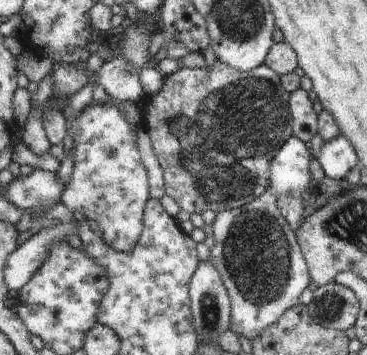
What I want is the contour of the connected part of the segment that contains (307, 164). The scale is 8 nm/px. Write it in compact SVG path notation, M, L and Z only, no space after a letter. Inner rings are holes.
M295 136L289 139L270 166L270 191L277 198L305 194L311 184L311 160L306 142Z

